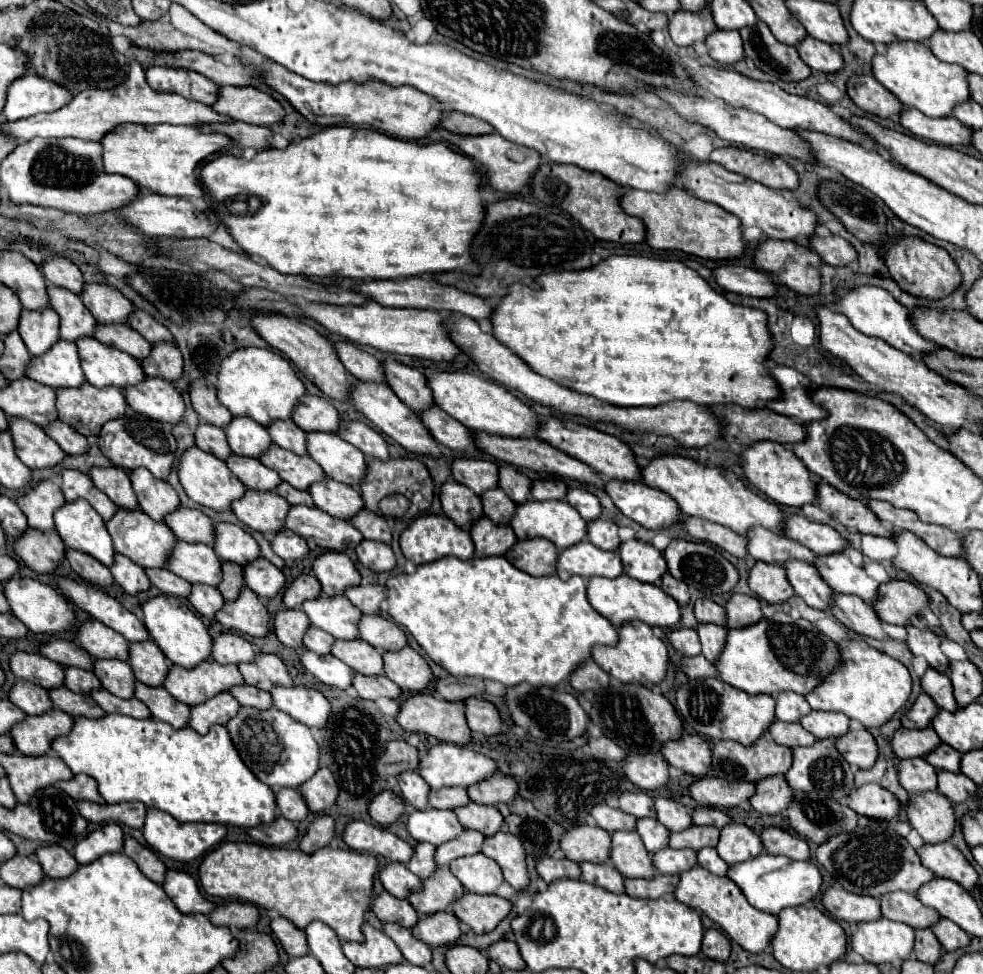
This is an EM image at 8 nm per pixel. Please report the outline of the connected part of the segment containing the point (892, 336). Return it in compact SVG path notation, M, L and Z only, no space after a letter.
M861 286L855 290L845 290L837 296L835 304L839 304L841 312L849 318L849 322L863 334L867 336L875 336L885 340L889 346L911 354L911 356L925 356L929 352L939 350L939 346L931 340L925 340L923 336L919 336L919 332L915 330L915 326L911 324L911 312L901 306L887 290L877 288L877 286Z

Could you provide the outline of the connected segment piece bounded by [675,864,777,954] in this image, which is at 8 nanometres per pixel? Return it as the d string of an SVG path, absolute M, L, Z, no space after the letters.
M695 864L693 868L679 874L675 898L691 908L701 910L705 916L709 916L713 922L717 922L727 932L727 936L731 940L735 940L747 952L757 954L757 952L765 950L771 942L771 934L775 934L775 928L777 928L777 916L753 908L733 880L729 880L725 876L715 876L709 870L701 868L699 864Z

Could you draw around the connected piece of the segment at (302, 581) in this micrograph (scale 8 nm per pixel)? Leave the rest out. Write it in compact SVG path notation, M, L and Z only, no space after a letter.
M301 574L297 576L283 594L283 604L287 608L299 608L303 600L311 600L317 598L321 594L319 590L319 582L311 576L311 574Z

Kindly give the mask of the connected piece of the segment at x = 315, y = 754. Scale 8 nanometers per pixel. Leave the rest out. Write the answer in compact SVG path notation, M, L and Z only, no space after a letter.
M241 706L225 726L241 760L271 788L299 788L299 784L309 780L319 768L319 746L311 730L277 708L257 710Z

